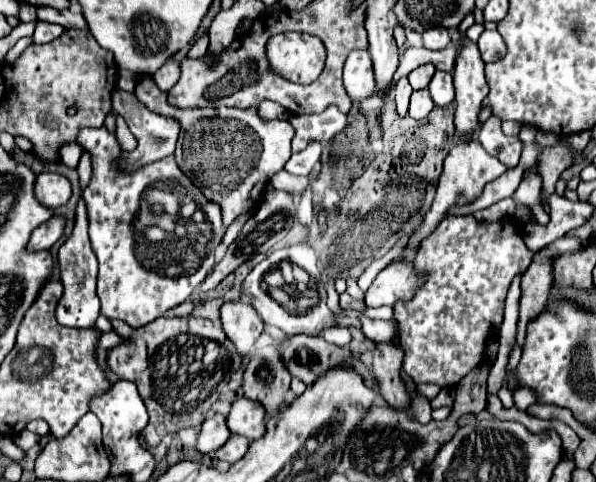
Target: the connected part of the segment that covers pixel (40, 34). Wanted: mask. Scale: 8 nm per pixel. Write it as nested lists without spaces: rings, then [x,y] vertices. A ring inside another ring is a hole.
[[[37,23],[37,29],[35,29],[35,33],[33,33],[33,41],[35,43],[47,43],[47,41],[53,41],[55,39],[55,35],[61,35],[61,33],[65,33],[65,27],[61,27],[61,25],[57,25],[57,23]]]

